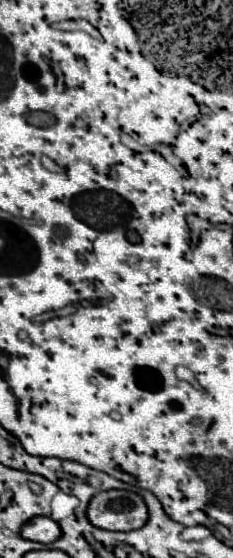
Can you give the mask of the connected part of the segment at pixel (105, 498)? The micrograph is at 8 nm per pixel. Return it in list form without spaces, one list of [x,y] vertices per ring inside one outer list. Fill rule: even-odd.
[[[131,490],[101,492],[89,502],[87,508],[87,518],[91,524],[103,530],[137,530],[147,524],[147,516],[147,504]]]

